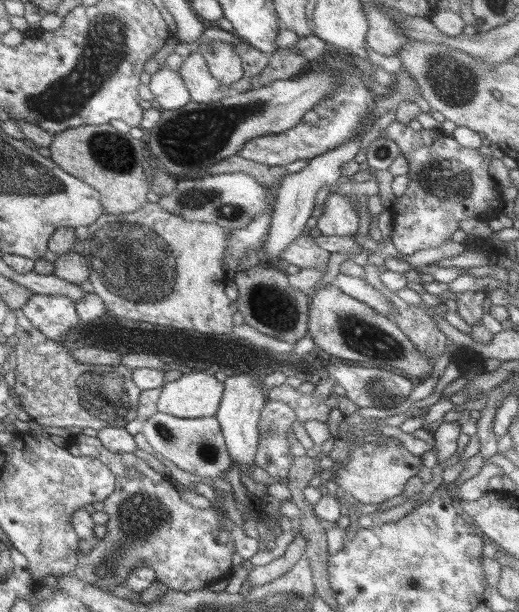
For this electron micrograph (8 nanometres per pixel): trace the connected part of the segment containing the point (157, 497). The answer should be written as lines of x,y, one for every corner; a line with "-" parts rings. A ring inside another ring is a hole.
80,433
71,438
66,447
70,450
70,455
98,459
112,471
116,479
114,491
103,501
104,512
109,515
109,520
105,524
107,532
104,538
98,539
89,553
82,553
79,550
74,574
80,581
107,591
120,585
135,567
145,565
154,569
157,581
163,583
168,590
187,592
206,588
214,581
228,576
232,565
231,557
236,548
228,534
221,530
216,506
202,509
186,503
177,490
177,484
169,477
156,473
134,453
112,453
113,451
106,449
97,437
-
126,468
134,468
140,477
136,479
130,477
126,473
-
214,529
218,529
220,534
216,534

